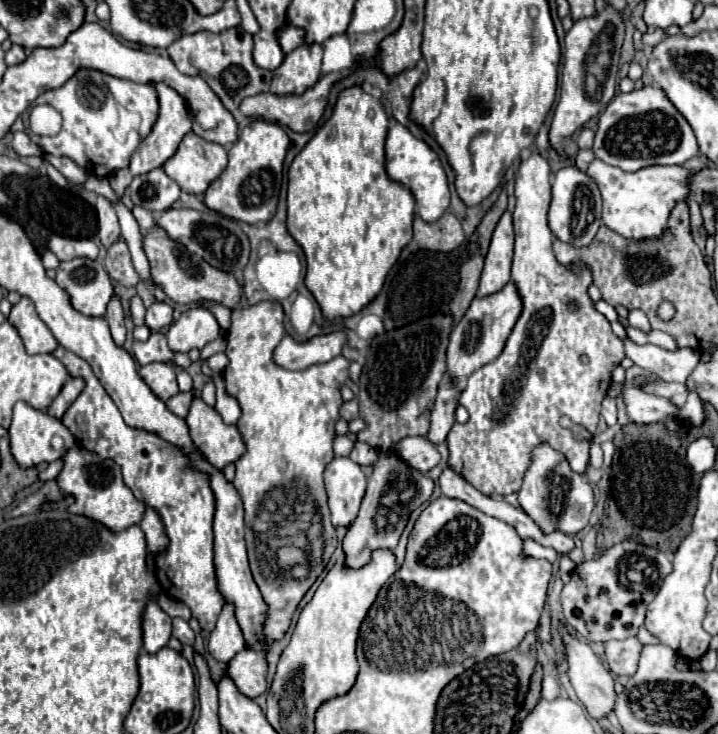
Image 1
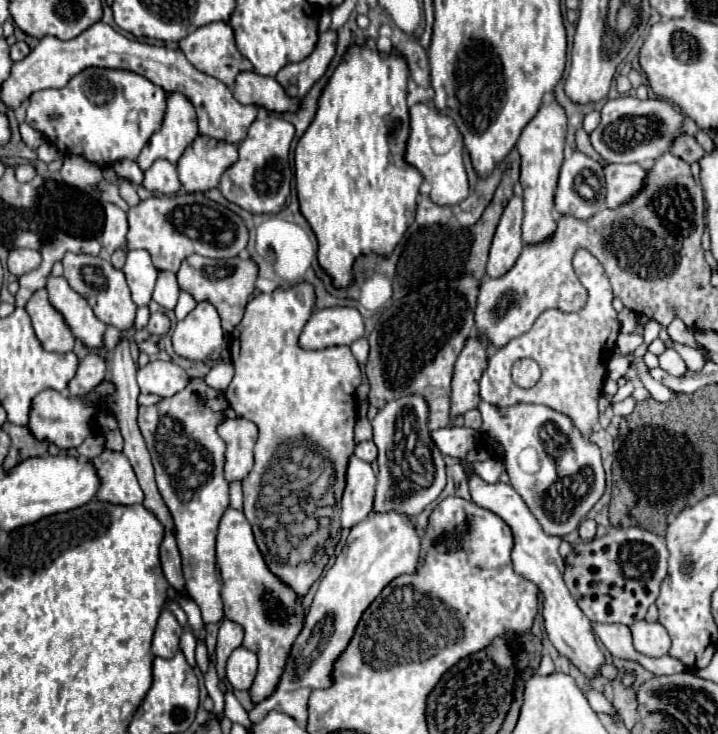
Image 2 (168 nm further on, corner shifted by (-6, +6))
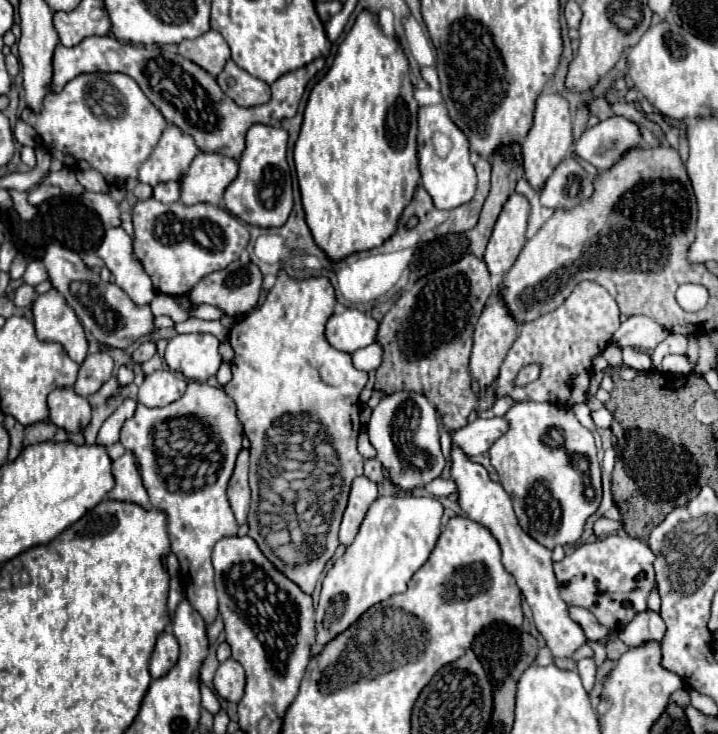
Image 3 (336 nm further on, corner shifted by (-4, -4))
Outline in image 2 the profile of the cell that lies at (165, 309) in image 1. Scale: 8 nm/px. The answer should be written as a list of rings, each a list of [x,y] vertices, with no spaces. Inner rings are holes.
[[[151,313],[151,319],[147,323],[147,331],[151,335],[165,335],[169,331],[169,319],[165,313]]]

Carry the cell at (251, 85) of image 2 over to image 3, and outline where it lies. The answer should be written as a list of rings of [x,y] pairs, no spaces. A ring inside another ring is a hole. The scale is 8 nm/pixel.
[[[233,61],[225,65],[223,73],[217,77],[217,83],[223,89],[223,93],[231,97],[239,107],[255,107],[255,105],[269,103],[271,99],[269,85],[251,77]]]

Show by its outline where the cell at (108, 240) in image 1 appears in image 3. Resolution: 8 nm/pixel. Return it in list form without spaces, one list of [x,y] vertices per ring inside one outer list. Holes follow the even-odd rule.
[[[109,227],[105,231],[97,255],[105,261],[109,271],[115,275],[115,283],[131,297],[131,301],[137,307],[151,305],[157,293],[151,285],[151,277],[135,257],[133,241],[123,227]]]

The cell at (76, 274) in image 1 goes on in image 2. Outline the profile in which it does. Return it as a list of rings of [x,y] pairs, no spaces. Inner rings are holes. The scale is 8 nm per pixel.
[[[65,253],[61,263],[63,263],[63,277],[67,279],[69,287],[87,301],[87,305],[93,309],[99,321],[113,325],[119,331],[129,331],[133,327],[137,305],[133,303],[127,281],[119,269],[115,269],[109,261],[101,257],[77,255],[77,253]]]

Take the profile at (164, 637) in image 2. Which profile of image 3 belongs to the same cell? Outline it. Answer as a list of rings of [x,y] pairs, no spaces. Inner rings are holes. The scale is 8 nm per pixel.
[[[163,631],[157,637],[151,661],[149,661],[149,673],[153,679],[165,675],[179,659],[179,643],[171,631]]]

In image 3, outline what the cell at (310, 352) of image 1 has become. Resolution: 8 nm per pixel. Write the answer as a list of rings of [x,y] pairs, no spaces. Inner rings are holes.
[[[336,304],[325,327],[325,339],[339,351],[355,353],[375,341],[377,321],[363,311]]]

